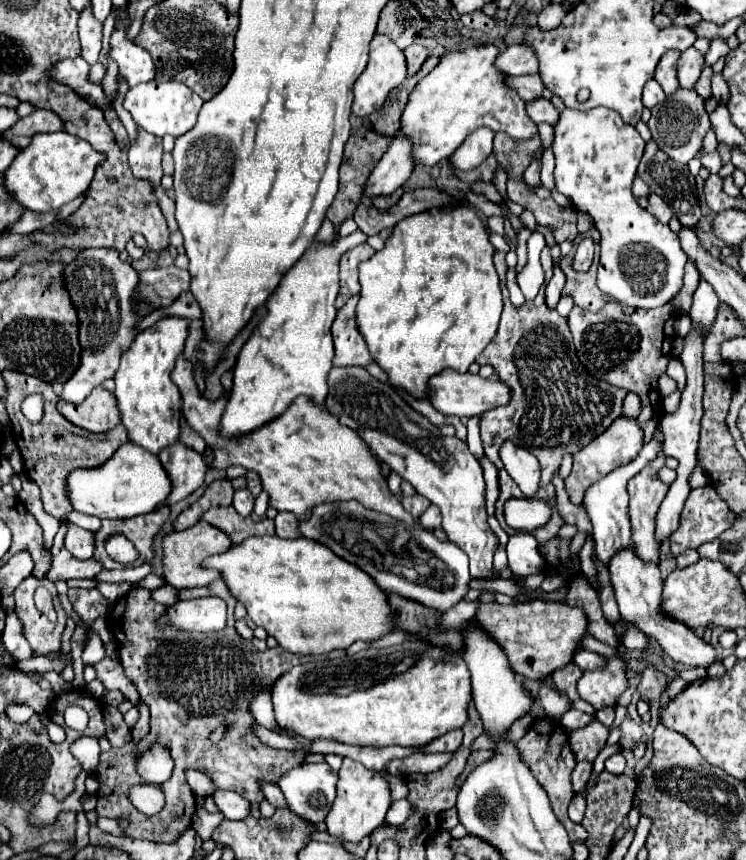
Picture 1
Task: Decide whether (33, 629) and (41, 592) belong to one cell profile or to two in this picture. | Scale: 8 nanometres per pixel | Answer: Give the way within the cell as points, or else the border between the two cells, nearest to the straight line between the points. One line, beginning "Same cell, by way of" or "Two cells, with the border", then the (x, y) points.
Two cells, with the border (41, 586), (37, 588), (34, 594), (37, 609), (53, 623), (58, 619), (58, 615)

